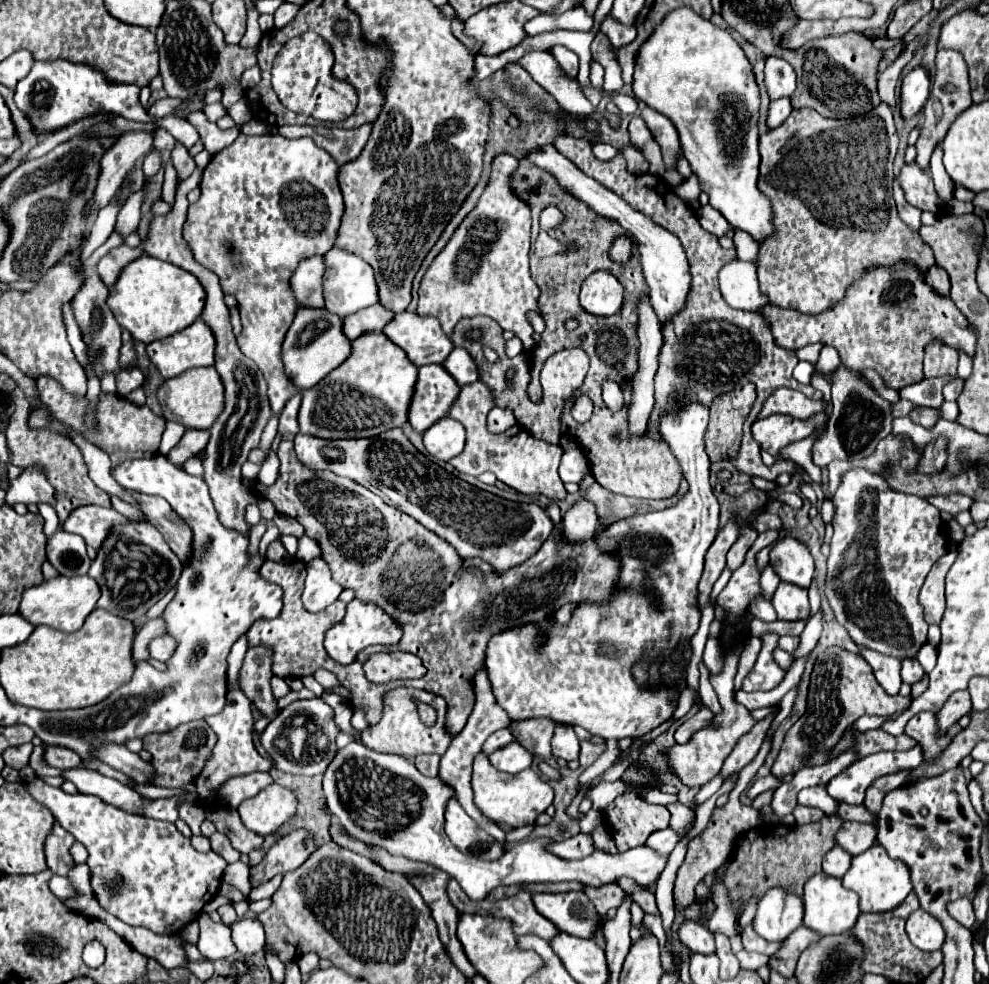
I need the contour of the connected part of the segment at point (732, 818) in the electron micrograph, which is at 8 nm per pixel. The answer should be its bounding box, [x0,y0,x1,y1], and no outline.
[666,737,771,954]

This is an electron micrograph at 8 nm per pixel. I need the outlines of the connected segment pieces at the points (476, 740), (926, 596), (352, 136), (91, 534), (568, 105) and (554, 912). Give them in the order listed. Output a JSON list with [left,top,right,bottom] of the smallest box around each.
[[439,670,511,844],[919,552,957,624],[279,124,371,166],[61,506,127,550],[519,52,620,128],[533,892,599,938]]

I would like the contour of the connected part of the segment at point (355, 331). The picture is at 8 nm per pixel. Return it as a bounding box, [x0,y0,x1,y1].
[343,304,393,340]

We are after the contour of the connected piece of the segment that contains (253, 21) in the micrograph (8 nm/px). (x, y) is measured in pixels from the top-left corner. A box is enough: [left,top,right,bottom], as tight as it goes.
[239,4,263,48]

